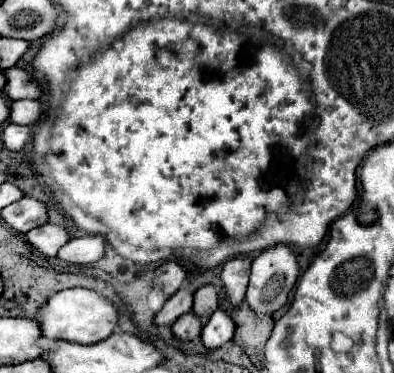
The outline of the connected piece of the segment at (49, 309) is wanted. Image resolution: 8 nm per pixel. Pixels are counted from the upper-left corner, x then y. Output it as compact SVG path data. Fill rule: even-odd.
M69 288L69 290L61 290L49 296L45 306L41 308L41 314L35 320L39 322L41 334L45 338L67 340L67 342L77 342L77 344L93 344L113 334L117 326L117 316L119 316L117 308L109 304L97 292L87 290L87 288Z

